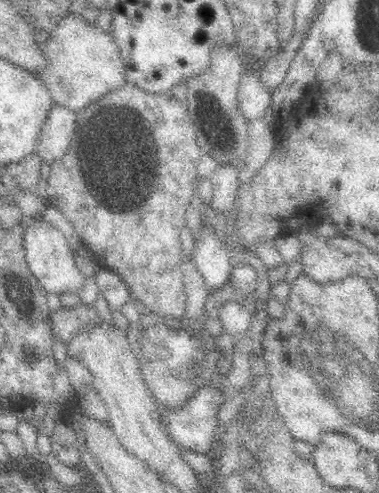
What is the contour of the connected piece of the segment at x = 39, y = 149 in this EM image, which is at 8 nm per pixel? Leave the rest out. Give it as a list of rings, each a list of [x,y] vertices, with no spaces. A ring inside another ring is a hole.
[[[53,104],[36,146],[36,154],[44,163],[50,165],[64,158],[74,140],[76,122],[78,118],[74,112]]]

